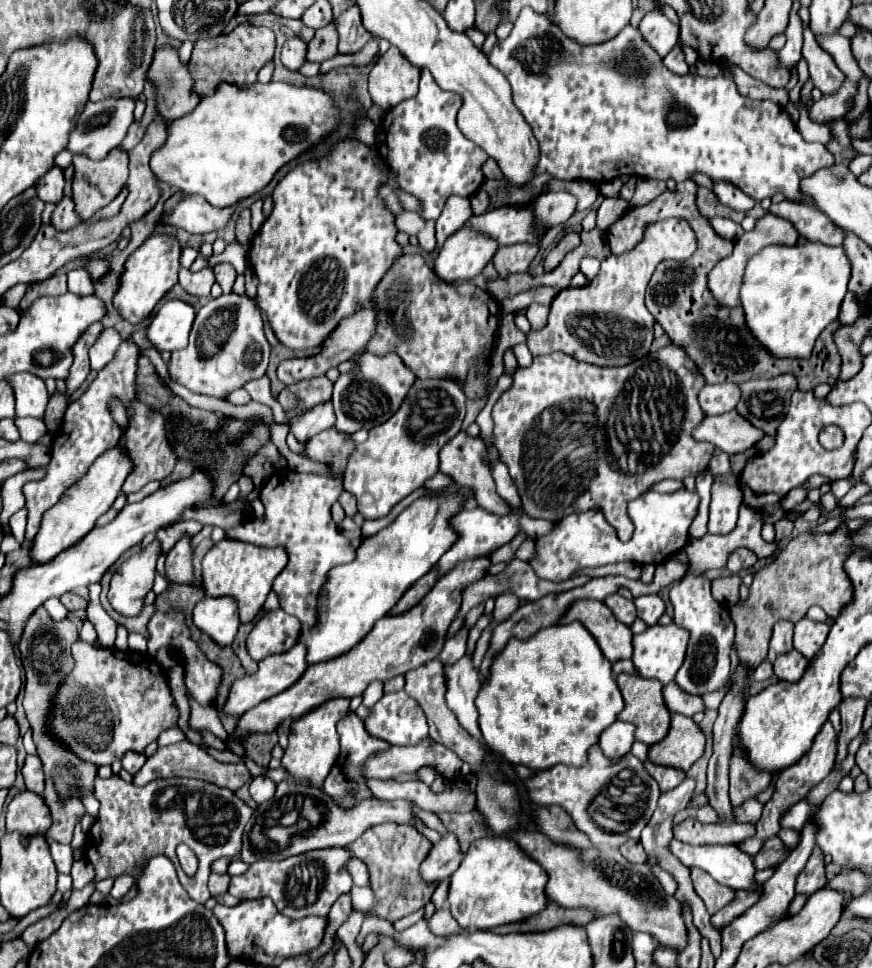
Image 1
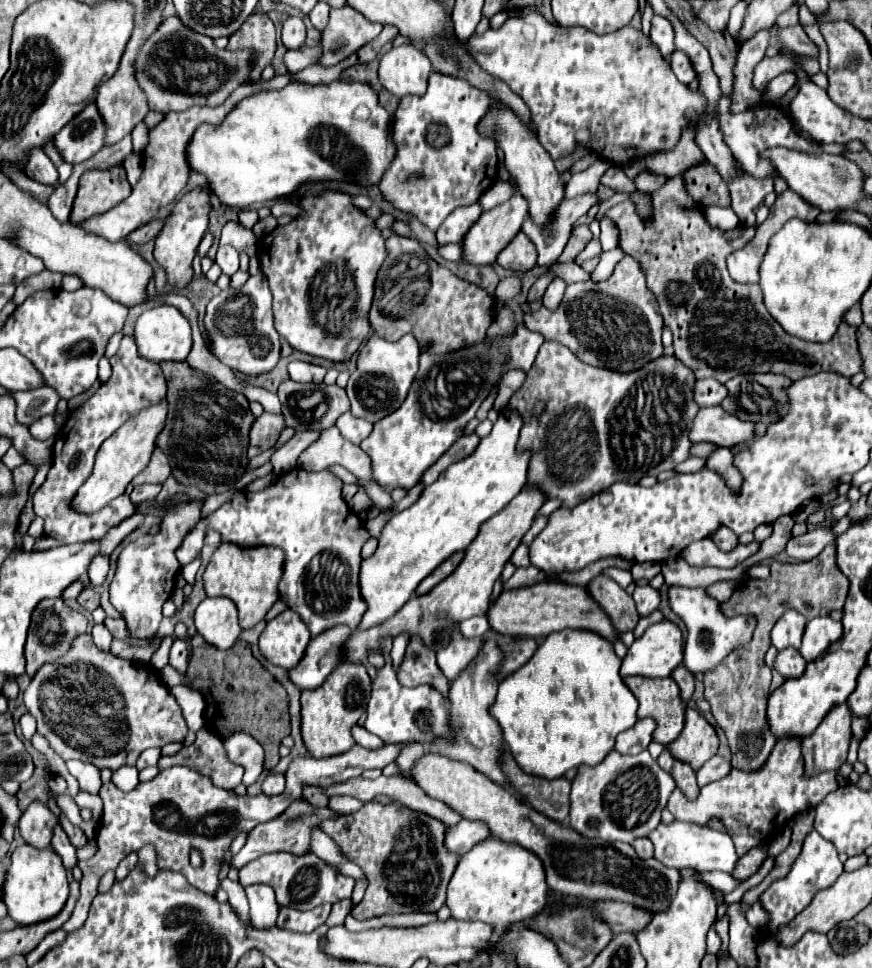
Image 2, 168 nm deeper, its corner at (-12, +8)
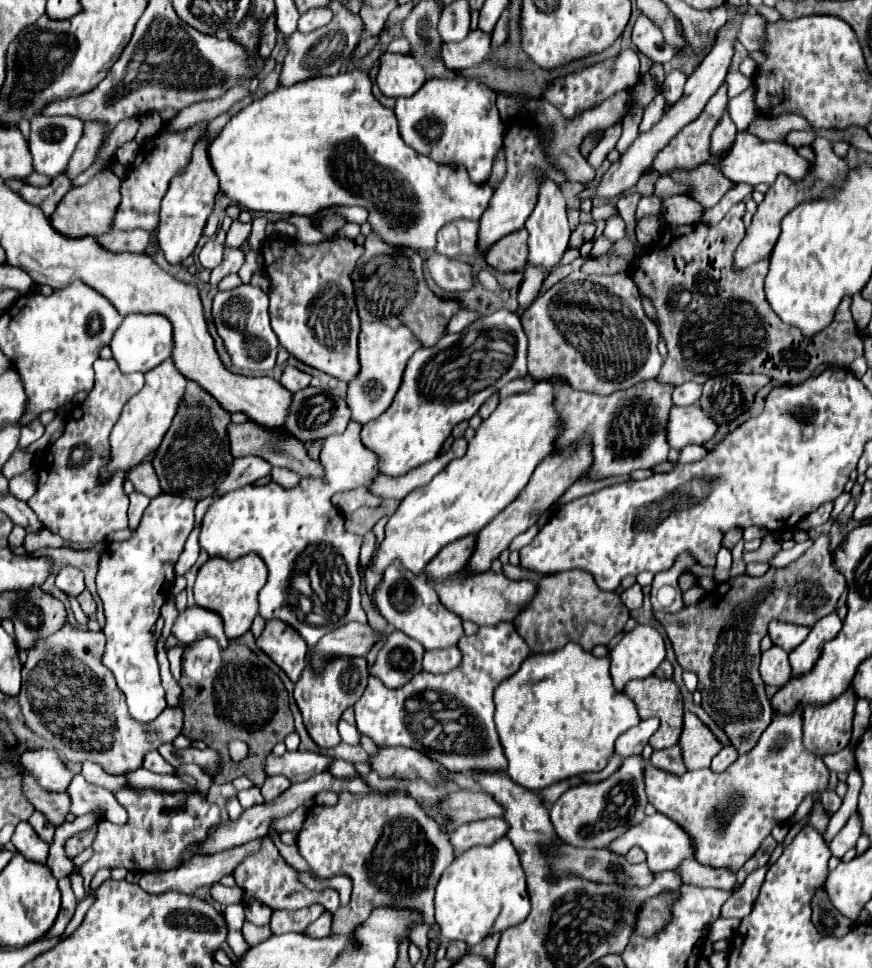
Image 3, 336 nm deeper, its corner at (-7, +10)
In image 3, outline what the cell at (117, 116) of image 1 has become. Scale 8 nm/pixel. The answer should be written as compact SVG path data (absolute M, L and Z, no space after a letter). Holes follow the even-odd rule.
M35 116L31 120L31 138L29 138L29 150L33 154L35 172L47 174L49 178L63 174L81 136L83 136L83 120L79 120L77 116Z

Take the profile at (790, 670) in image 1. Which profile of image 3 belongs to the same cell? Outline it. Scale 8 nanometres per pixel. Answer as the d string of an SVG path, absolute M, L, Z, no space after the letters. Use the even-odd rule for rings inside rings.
M771 646L767 652L761 654L761 668L759 670L761 670L765 684L781 688L791 678L789 654L779 646Z

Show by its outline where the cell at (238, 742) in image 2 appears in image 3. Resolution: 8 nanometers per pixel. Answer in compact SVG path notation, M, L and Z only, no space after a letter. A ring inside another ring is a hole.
M251 786L251 788L239 792L239 802L241 802L243 808L251 808L251 806L261 804L261 802L265 802L265 800L263 800L263 796L261 796L261 790L259 790L257 786Z

